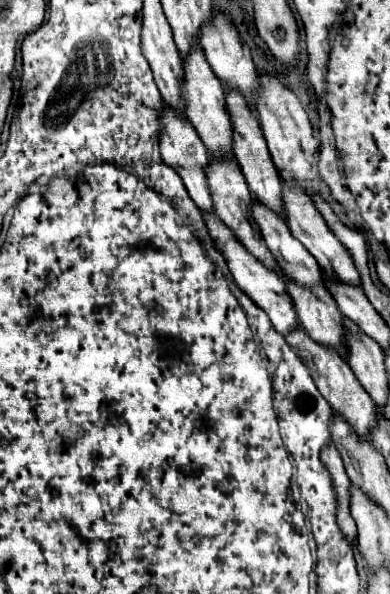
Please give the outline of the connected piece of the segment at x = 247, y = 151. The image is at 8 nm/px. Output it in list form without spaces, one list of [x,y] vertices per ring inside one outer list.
[[[228,89],[226,91],[226,111],[230,115],[230,123],[232,123],[232,149],[234,149],[234,155],[240,163],[240,169],[246,177],[246,183],[250,187],[250,191],[264,203],[268,205],[270,209],[274,209],[278,215],[284,215],[282,211],[282,183],[280,183],[280,175],[272,163],[272,155],[268,151],[268,145],[266,145],[266,139],[260,131],[260,123],[258,119],[254,117],[254,113],[248,109],[248,103],[244,99],[244,95],[240,95],[240,91],[236,89]]]

